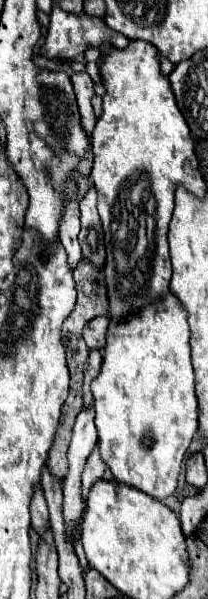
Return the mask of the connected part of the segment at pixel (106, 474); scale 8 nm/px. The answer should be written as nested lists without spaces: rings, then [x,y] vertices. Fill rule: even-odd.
[[[98,449],[92,451],[92,455],[88,457],[88,463],[86,463],[86,469],[82,473],[82,499],[84,499],[84,509],[86,509],[86,501],[88,501],[86,495],[88,495],[88,491],[92,489],[92,485],[96,481],[112,481],[112,473],[104,465]]]

